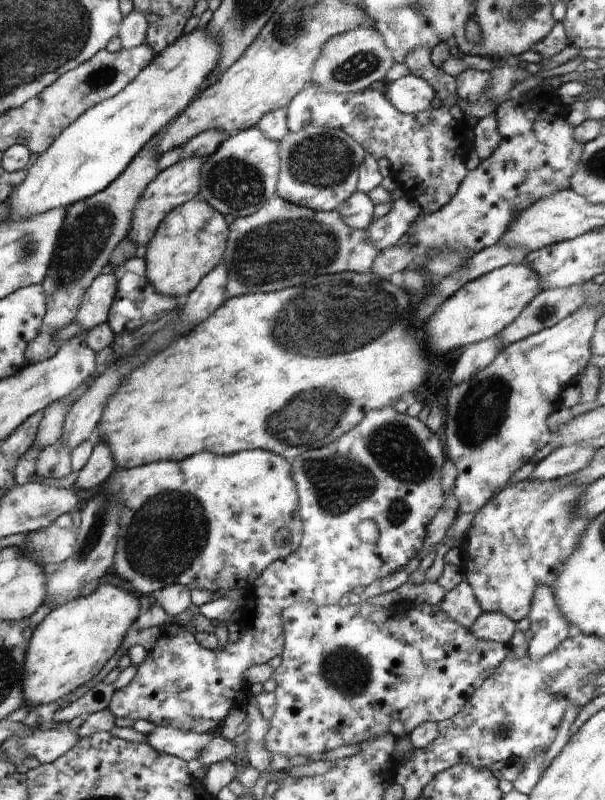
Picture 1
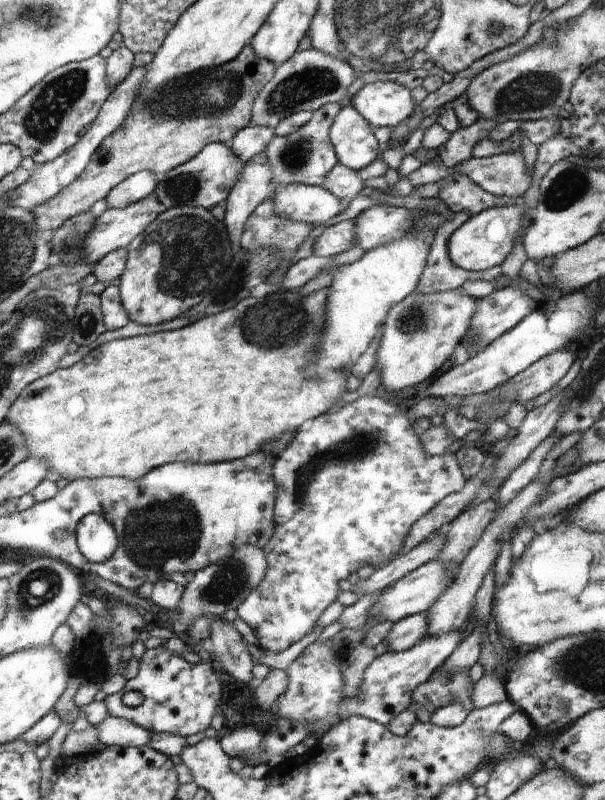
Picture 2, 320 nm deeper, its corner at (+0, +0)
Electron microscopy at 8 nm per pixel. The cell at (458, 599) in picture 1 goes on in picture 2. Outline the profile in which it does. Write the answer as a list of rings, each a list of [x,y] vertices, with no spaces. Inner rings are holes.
[[[418,613],[408,615],[406,618],[395,622],[388,632],[388,652],[401,653],[411,649],[418,641],[427,636],[427,614]]]

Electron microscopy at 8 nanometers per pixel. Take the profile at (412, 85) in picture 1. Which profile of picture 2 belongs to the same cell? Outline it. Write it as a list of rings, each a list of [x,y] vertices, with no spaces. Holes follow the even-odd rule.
[[[392,81],[366,83],[349,103],[373,129],[380,126],[393,128],[414,114],[412,92]]]

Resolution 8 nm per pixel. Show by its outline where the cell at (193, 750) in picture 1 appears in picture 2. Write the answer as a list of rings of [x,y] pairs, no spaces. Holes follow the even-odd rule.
[[[108,715],[95,725],[97,738],[106,744],[121,747],[141,747],[149,743],[152,732],[129,720]]]

